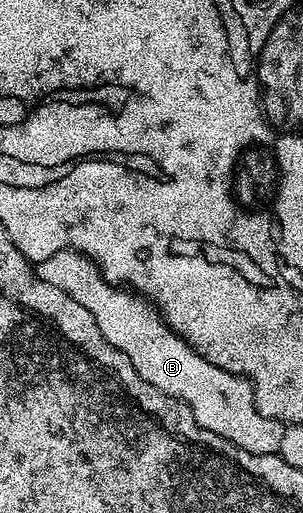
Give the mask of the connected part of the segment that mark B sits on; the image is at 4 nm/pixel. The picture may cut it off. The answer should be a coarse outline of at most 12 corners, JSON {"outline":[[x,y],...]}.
{"outline":[[73,248],[41,282],[93,314],[134,372],[254,456],[285,425],[193,350],[150,300]]}

